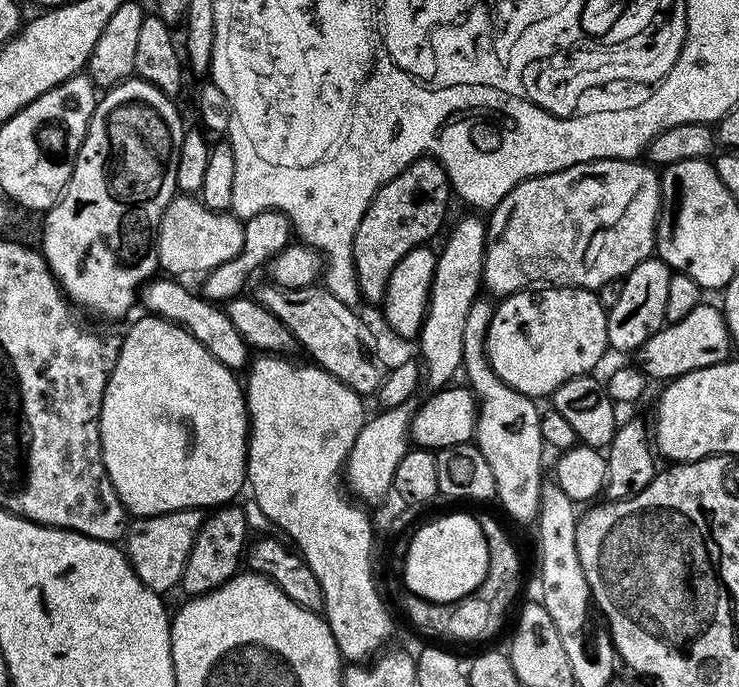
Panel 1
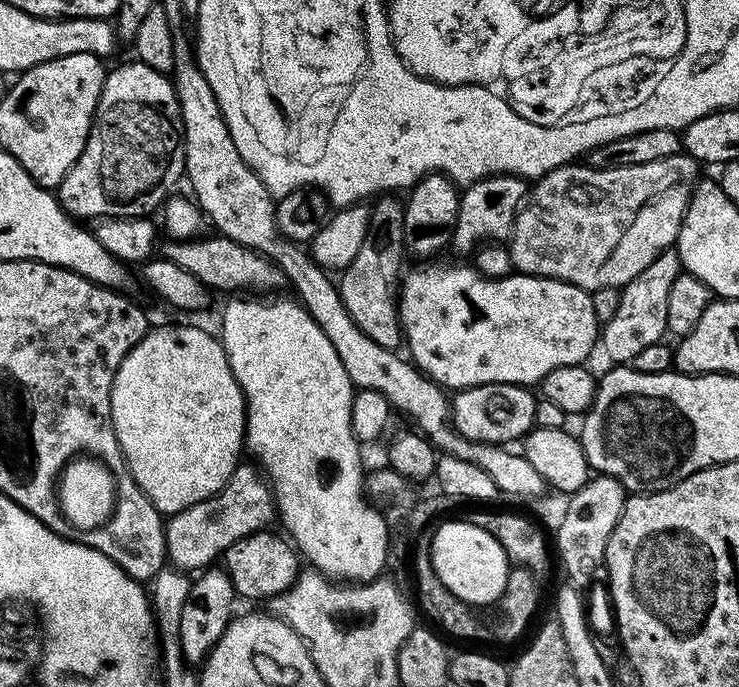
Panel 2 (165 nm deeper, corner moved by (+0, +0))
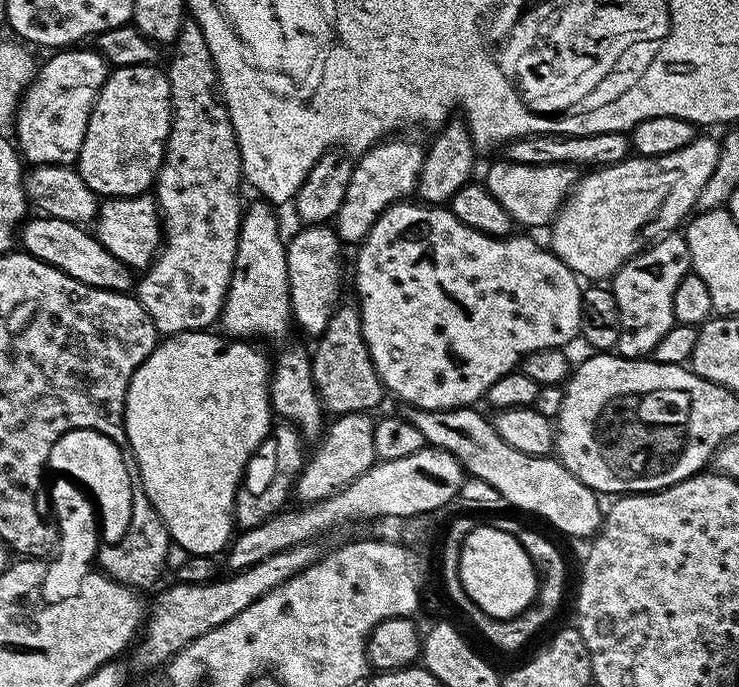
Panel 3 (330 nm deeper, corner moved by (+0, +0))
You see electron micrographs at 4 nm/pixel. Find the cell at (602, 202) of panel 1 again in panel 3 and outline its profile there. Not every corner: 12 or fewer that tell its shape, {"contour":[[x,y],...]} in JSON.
{"contour":[[700,134],[674,154],[581,175],[551,252],[607,281],[693,215],[718,166]]}

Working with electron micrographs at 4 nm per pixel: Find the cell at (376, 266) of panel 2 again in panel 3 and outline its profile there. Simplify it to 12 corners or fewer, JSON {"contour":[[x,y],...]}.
{"contour":[[355,303],[310,352],[325,413],[371,413],[386,396]]}

